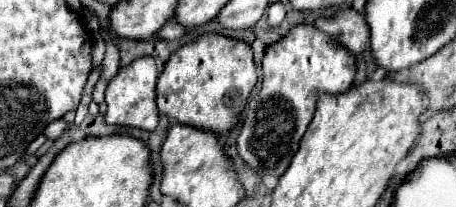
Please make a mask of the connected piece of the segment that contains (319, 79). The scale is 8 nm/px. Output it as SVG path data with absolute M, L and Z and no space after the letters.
M313 25L293 27L283 39L269 45L265 51L263 87L261 87L259 95L249 101L249 115L243 123L241 135L237 139L237 149L239 149L239 155L243 157L243 161L257 173L273 173L279 177L289 167L293 155L299 149L299 141L301 141L303 133L307 131L307 125L313 119L319 95L323 95L323 93L341 95L351 89L353 79L355 79L355 57L349 51L345 51L341 45L333 43L331 37L327 37Z

